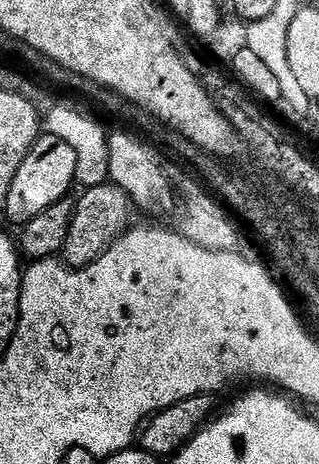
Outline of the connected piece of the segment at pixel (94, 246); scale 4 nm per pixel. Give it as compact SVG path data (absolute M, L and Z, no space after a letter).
M112 182L100 184L98 187L86 187L80 192L81 200L76 200L71 229L67 233L67 241L63 252L65 266L74 269L91 265L104 251L108 251L126 231L130 230L129 218L135 212L134 204L123 189L113 186Z

